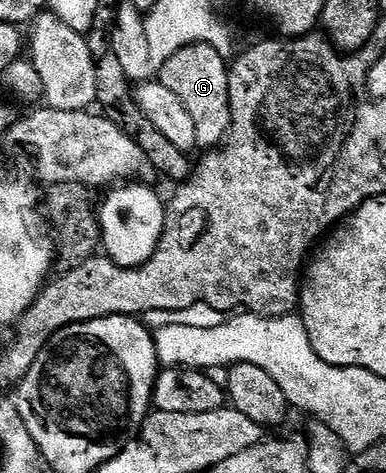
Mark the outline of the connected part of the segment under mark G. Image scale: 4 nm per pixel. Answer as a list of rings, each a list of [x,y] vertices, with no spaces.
[[[195,43],[175,51],[167,63],[159,67],[159,80],[174,95],[179,95],[183,107],[195,122],[195,139],[202,150],[220,146],[229,136],[231,107],[229,106],[229,65],[226,54],[215,51],[207,43]]]

